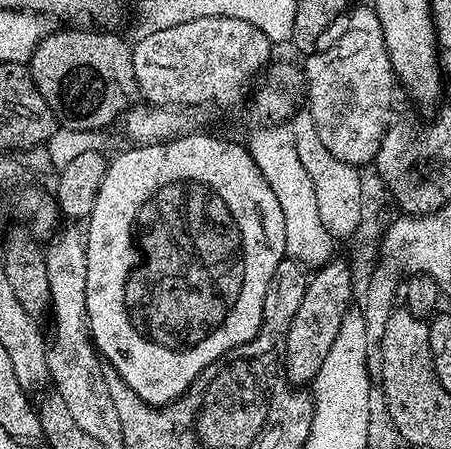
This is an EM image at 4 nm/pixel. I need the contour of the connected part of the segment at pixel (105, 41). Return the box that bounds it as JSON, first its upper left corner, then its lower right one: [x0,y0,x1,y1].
[29,28,140,130]

